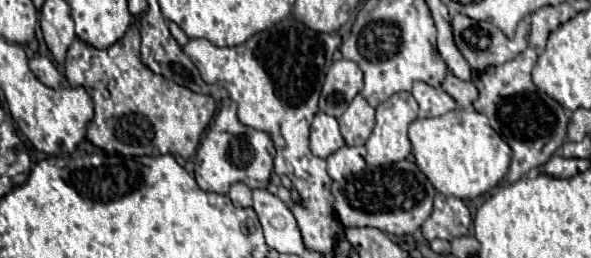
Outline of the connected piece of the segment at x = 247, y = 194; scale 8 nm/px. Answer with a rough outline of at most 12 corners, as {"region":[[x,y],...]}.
{"region":[[231,185],[229,197],[235,207],[251,207],[251,189]]}

